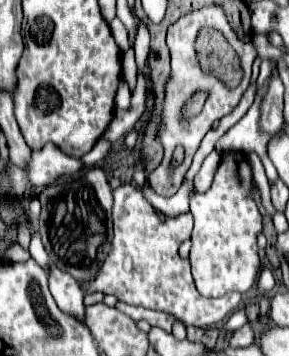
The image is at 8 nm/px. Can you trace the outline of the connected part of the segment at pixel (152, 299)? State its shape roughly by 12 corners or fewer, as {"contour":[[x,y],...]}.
{"contour":[[133,185],[115,189],[115,237],[85,291],[171,313],[201,329],[239,293],[197,293],[179,245],[191,213],[159,215]]}

